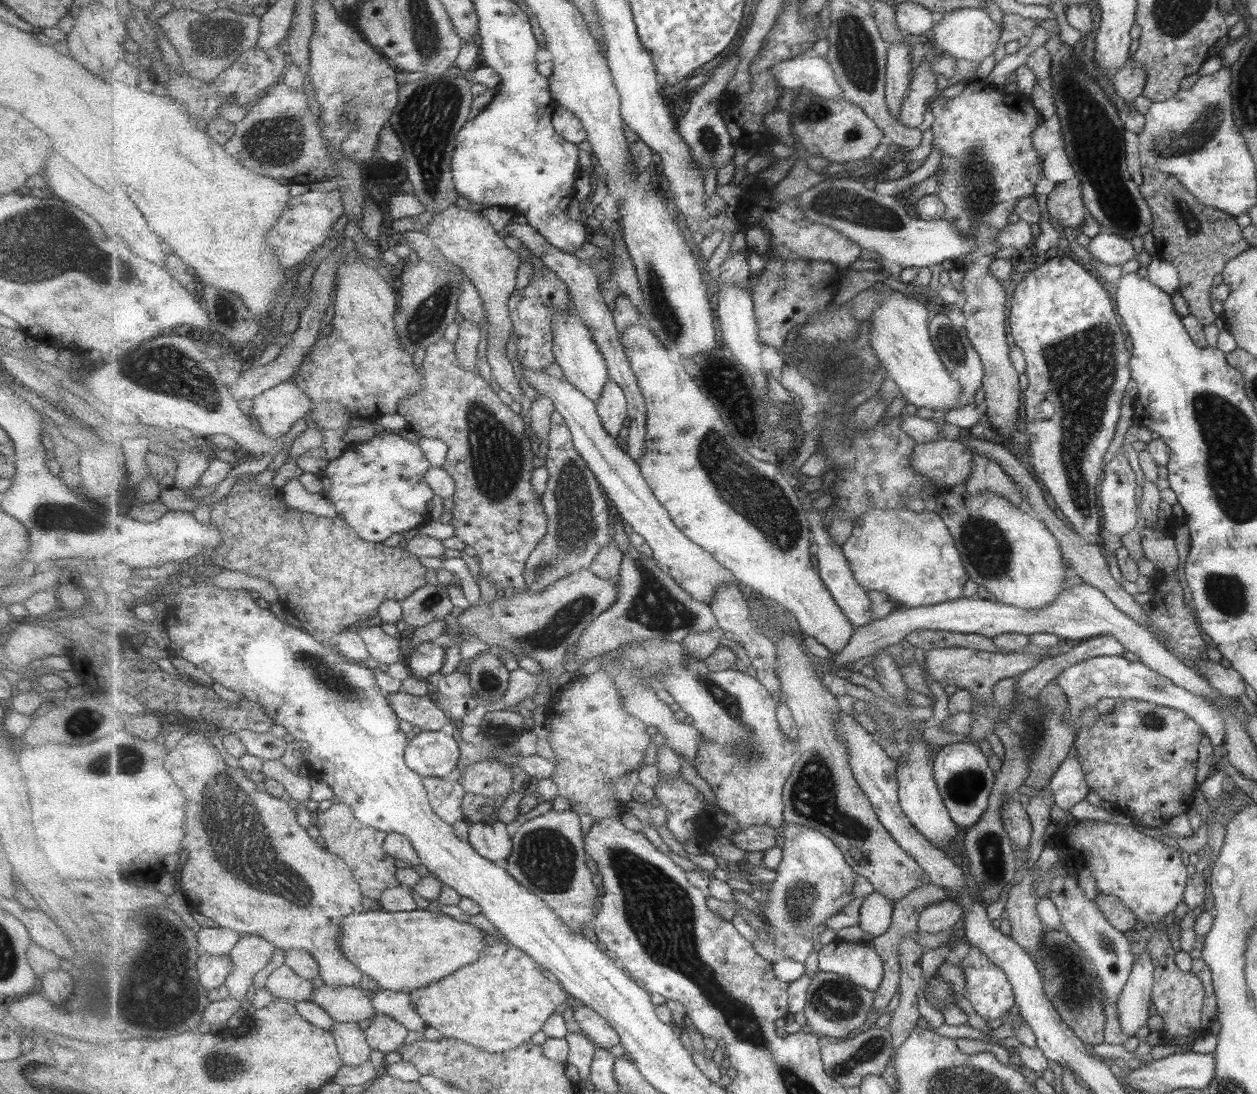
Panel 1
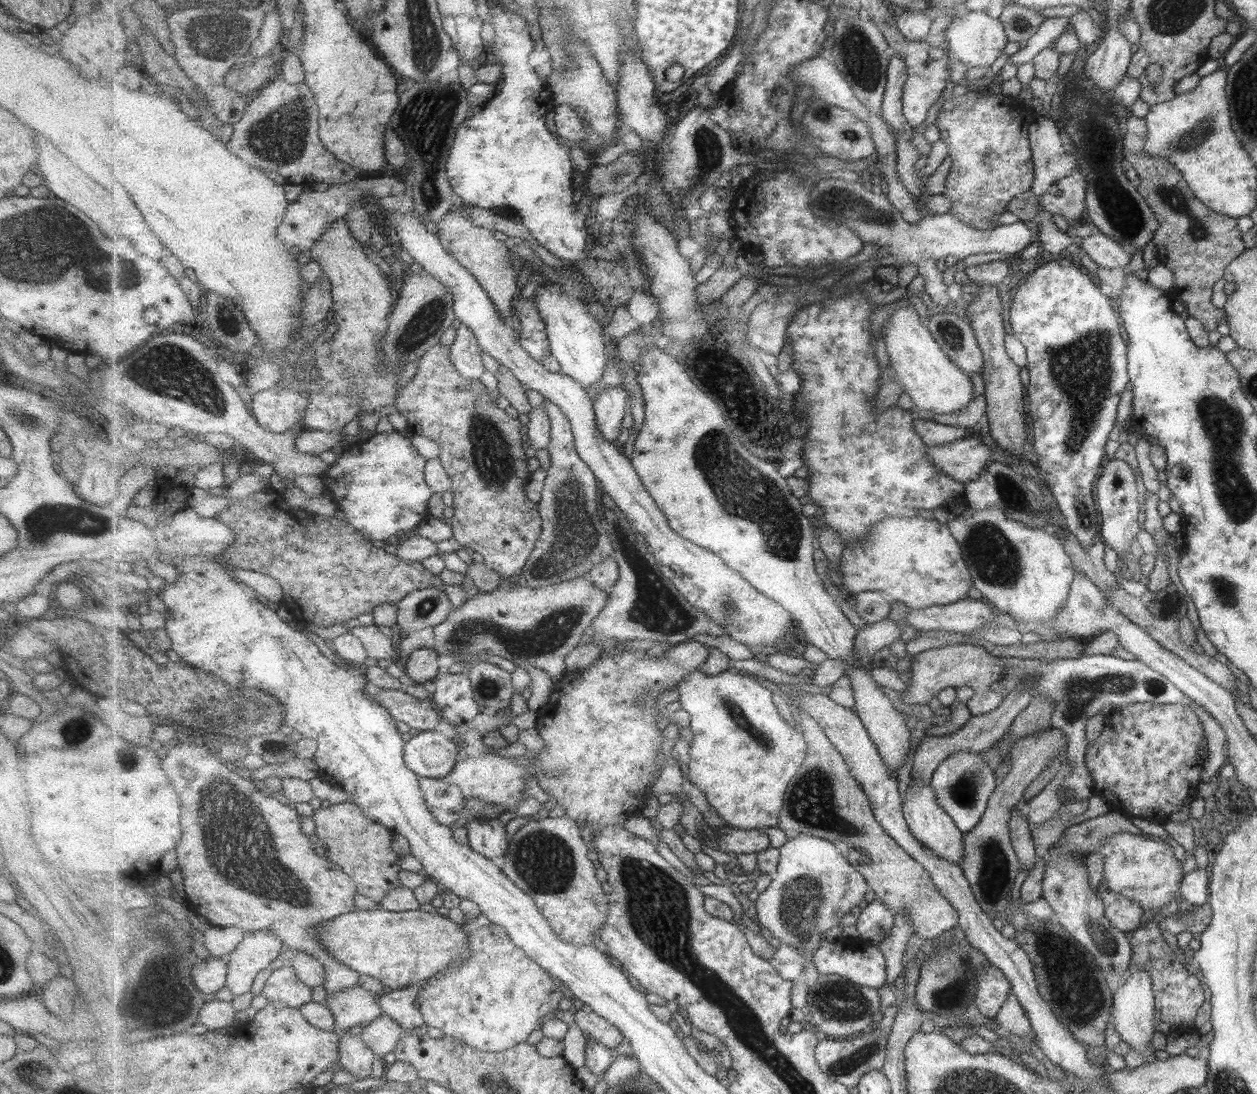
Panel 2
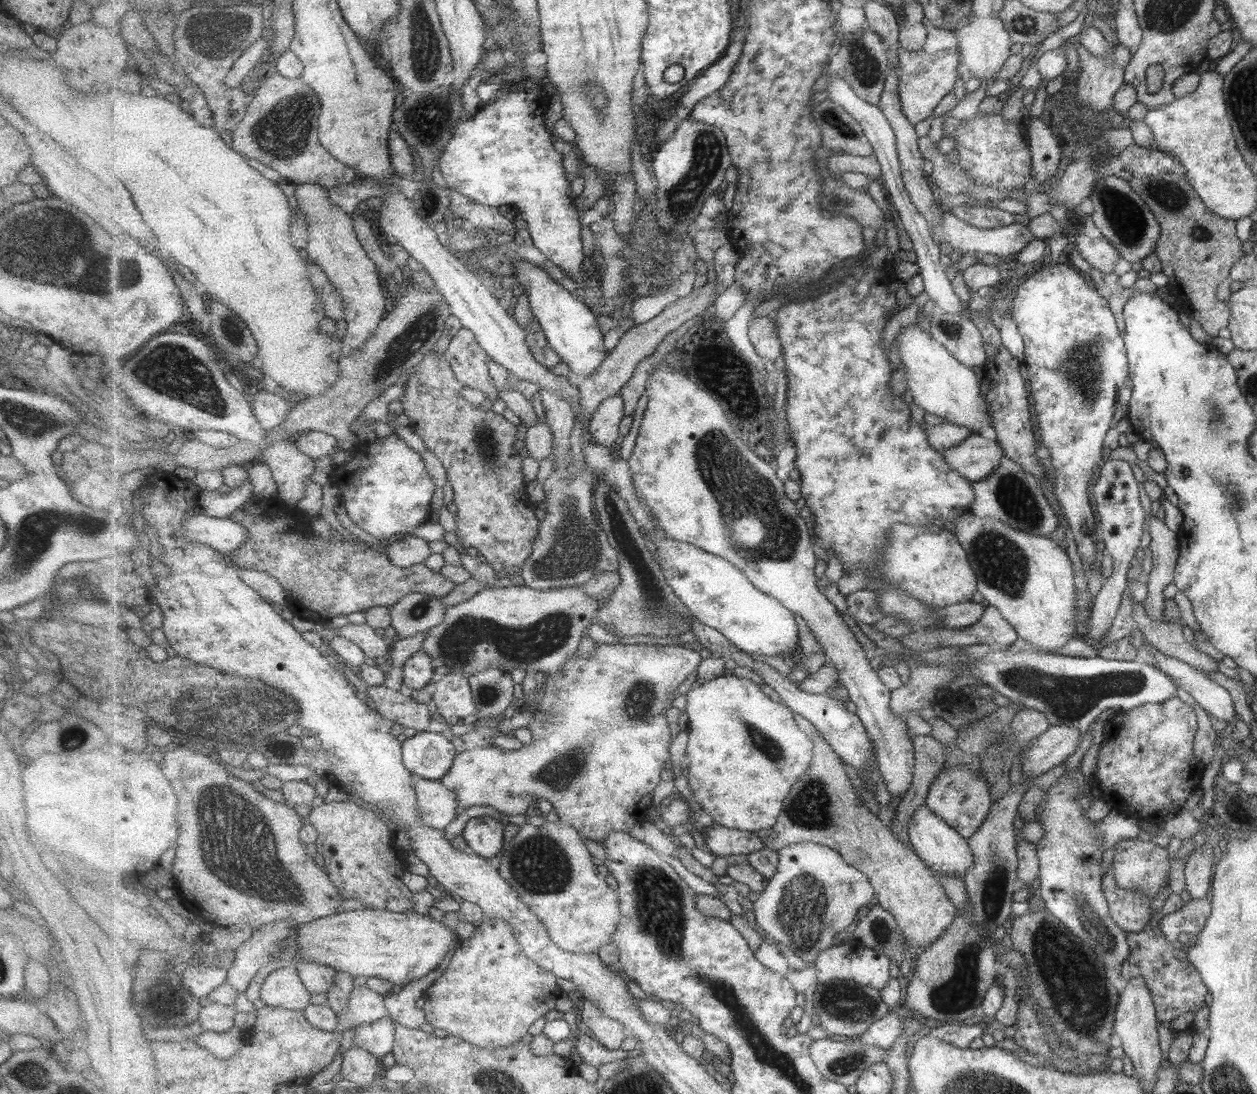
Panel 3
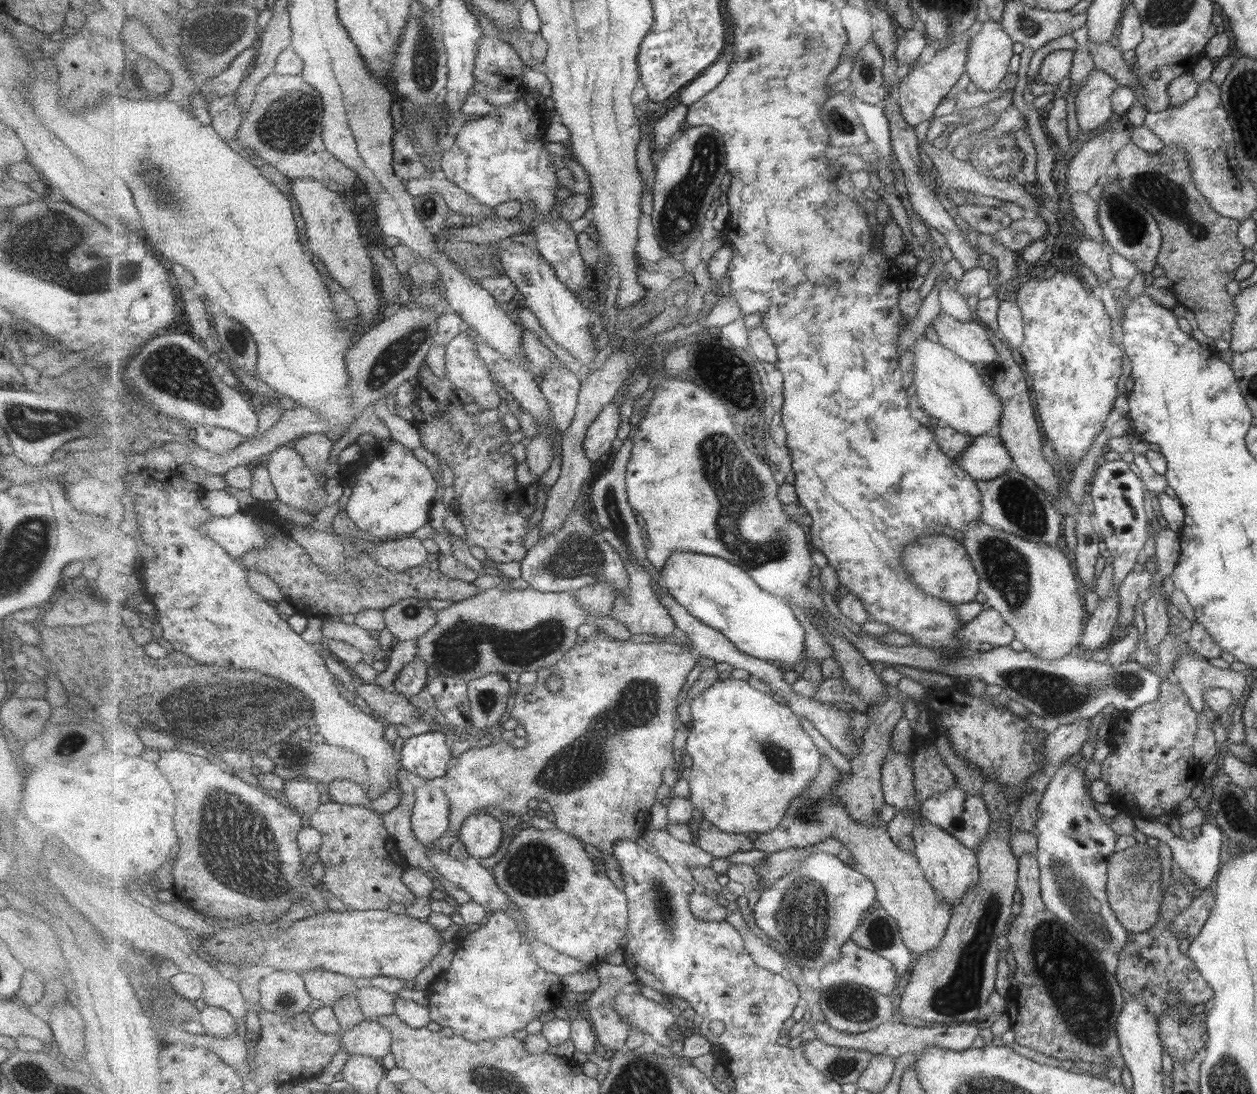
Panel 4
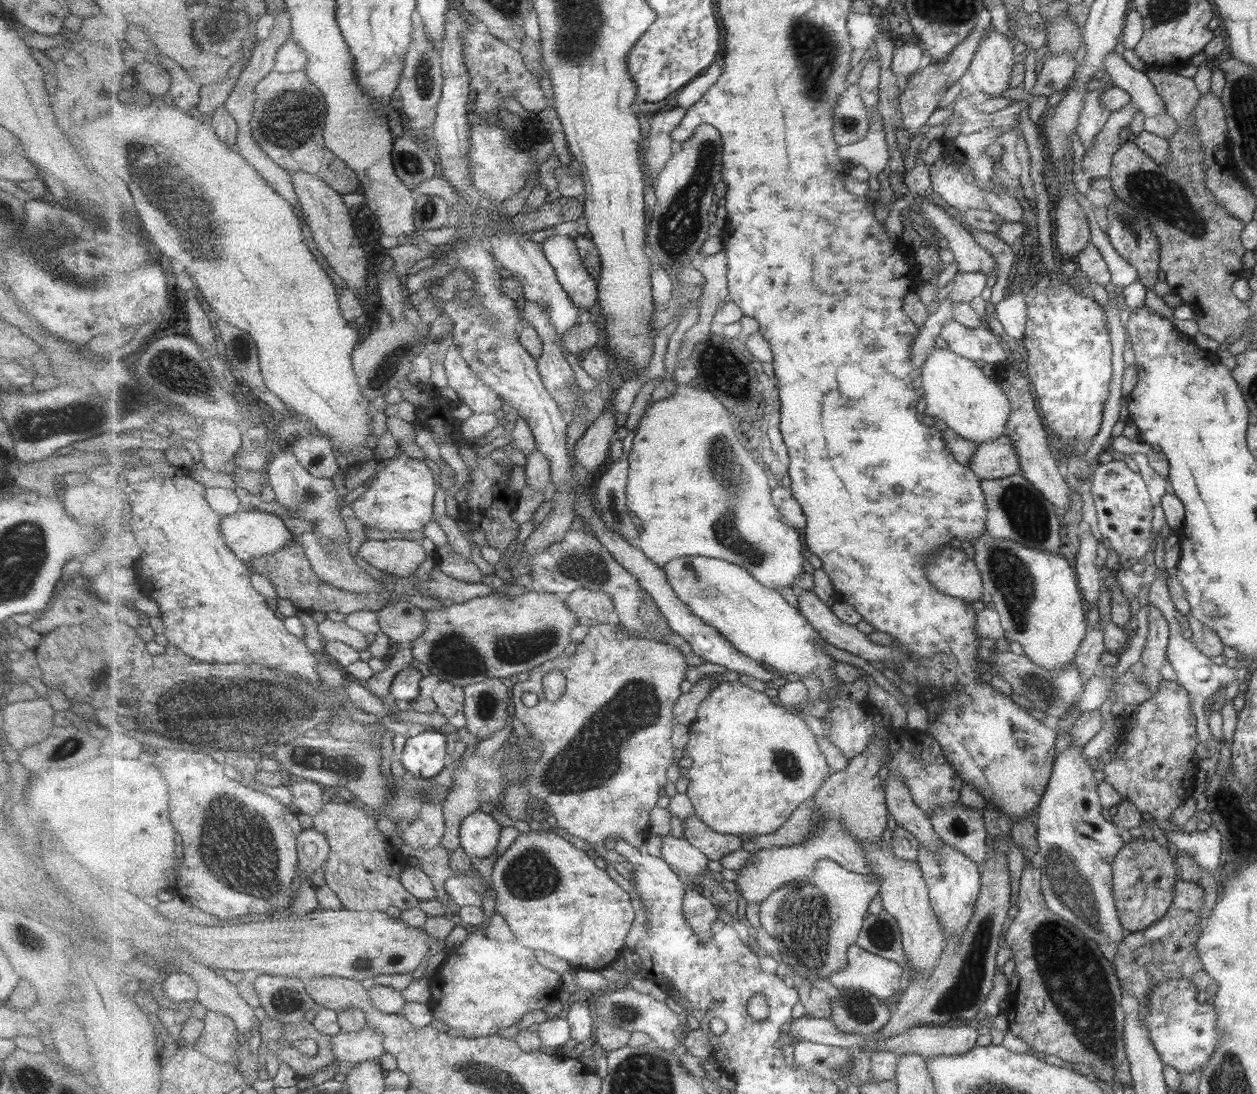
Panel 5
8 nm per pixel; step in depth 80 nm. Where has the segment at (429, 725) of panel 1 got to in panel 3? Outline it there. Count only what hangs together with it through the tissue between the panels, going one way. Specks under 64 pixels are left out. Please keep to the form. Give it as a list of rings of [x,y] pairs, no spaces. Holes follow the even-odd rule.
[[[377,686],[368,688],[368,697],[375,703],[376,710],[385,719],[400,724],[403,728],[425,731],[431,724],[431,712],[425,704],[405,696],[397,687]]]

